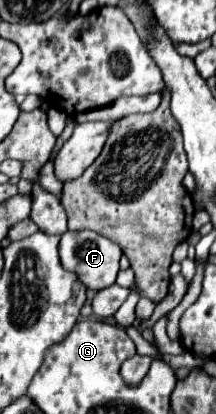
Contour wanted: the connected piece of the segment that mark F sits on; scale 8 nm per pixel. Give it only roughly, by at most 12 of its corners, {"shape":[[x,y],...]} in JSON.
{"shape":[[90,229],[66,231],[60,259],[94,291],[114,285],[122,249]]}

